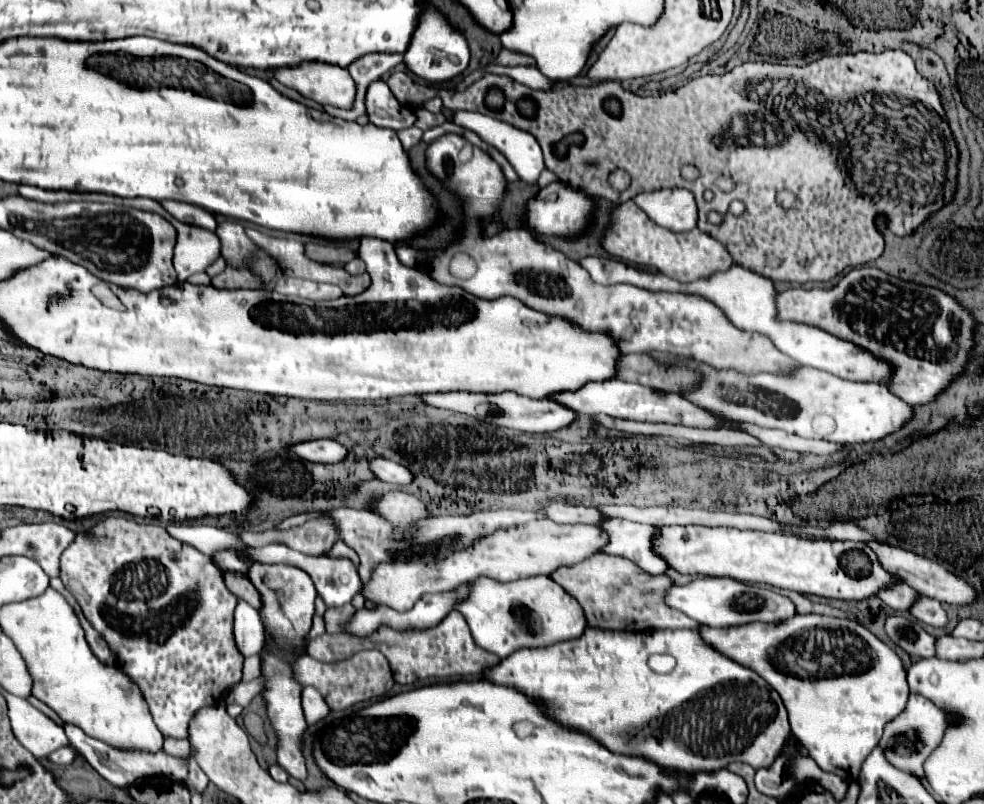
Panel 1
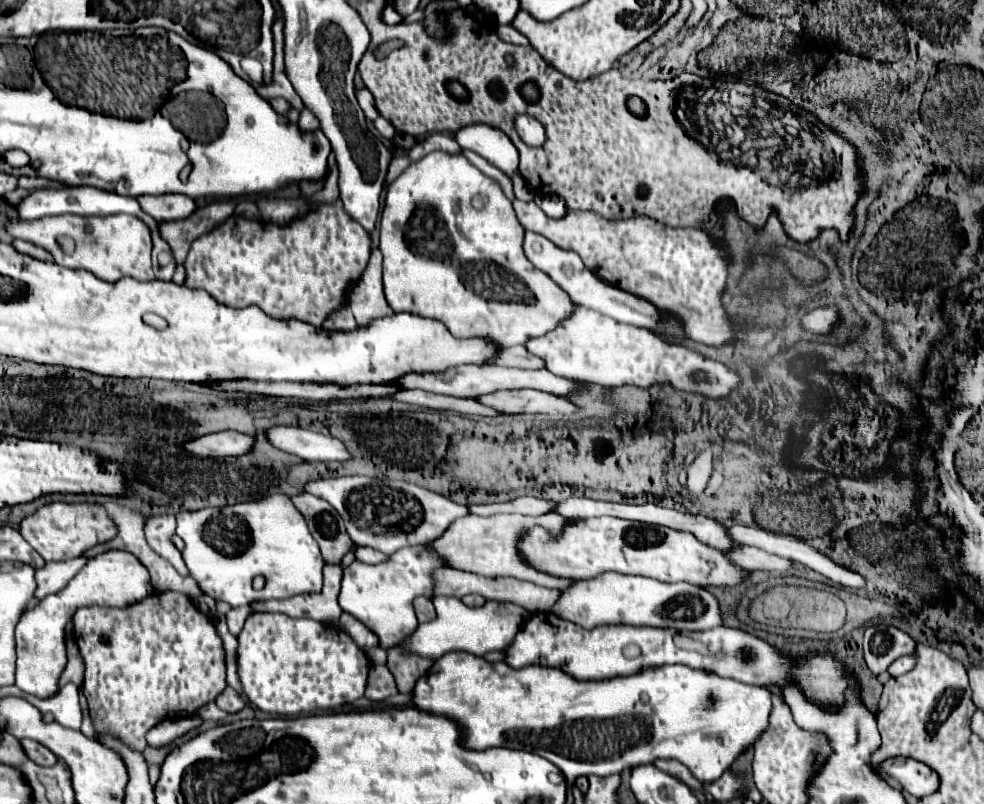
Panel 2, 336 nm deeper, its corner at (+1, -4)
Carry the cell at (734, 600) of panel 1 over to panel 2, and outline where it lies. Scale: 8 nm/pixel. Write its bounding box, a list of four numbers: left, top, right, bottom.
[552,574,724,630]

